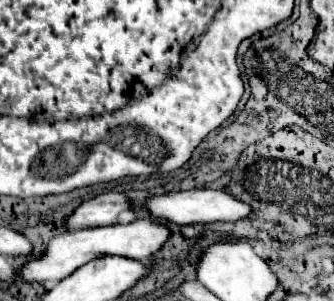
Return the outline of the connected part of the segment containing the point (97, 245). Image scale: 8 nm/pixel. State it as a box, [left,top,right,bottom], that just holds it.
[19,218,169,284]

